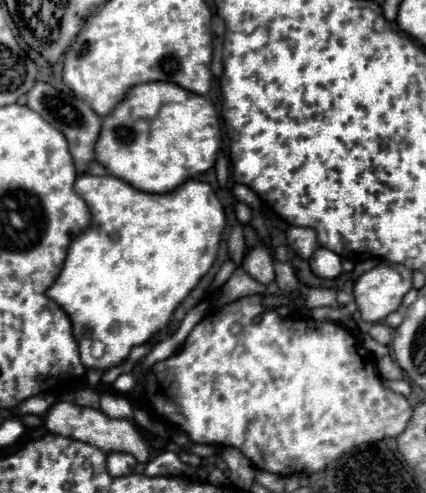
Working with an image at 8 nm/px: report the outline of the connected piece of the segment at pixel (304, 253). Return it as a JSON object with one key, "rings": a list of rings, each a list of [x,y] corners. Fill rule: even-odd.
{"rings":[[[288,227],[286,235],[288,235],[288,245],[302,259],[310,259],[312,251],[316,251],[316,247],[318,247],[316,231],[310,227]]]}

